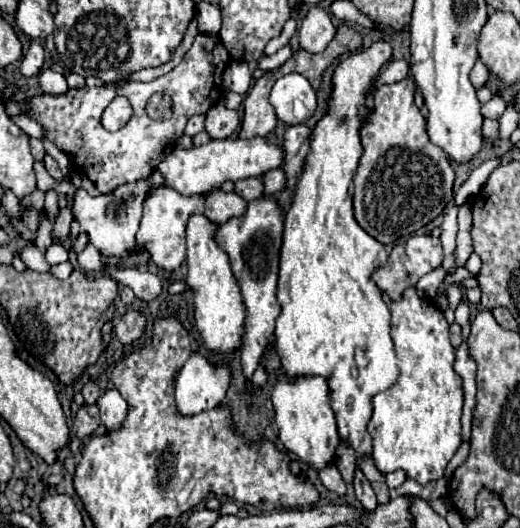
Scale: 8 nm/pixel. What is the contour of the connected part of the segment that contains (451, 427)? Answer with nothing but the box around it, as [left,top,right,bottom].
[367,287,463,485]

